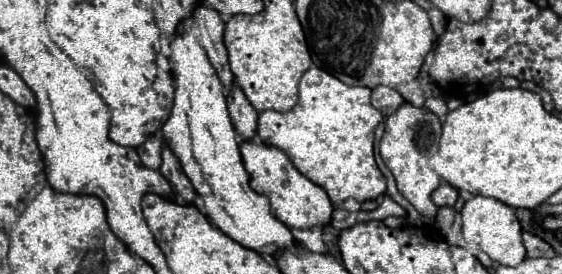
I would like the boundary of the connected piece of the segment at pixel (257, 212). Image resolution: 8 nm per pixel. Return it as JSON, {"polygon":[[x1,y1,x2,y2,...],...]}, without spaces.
{"polygon":[[180,22,172,40,172,62,176,78,176,96,170,118,162,126,162,138,180,160,182,172,190,178,198,196,204,200,204,212,226,236,256,252,274,254,294,248,294,236,286,224,270,214,270,200,250,186,250,176,242,164,236,130,230,122,222,82,210,64,206,50,190,34,192,22]]}

